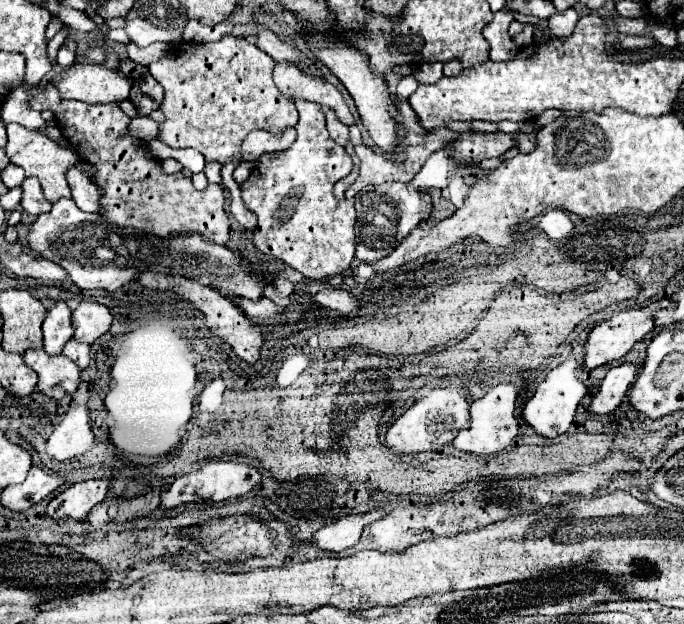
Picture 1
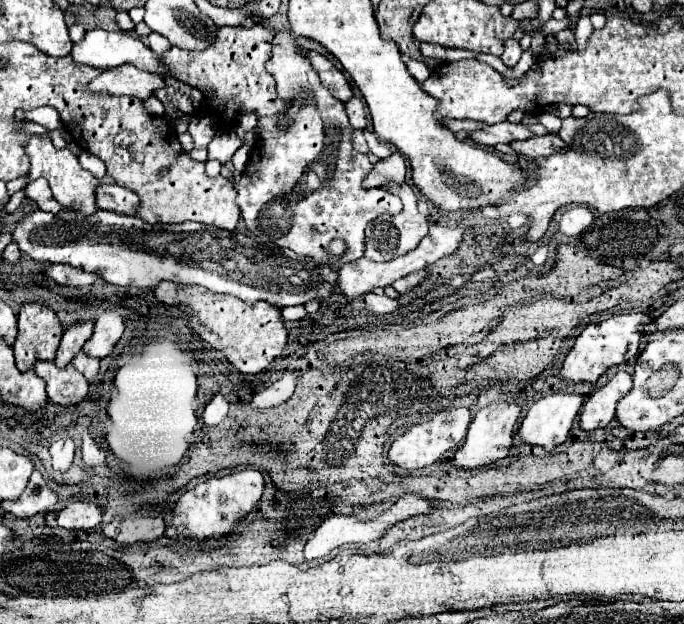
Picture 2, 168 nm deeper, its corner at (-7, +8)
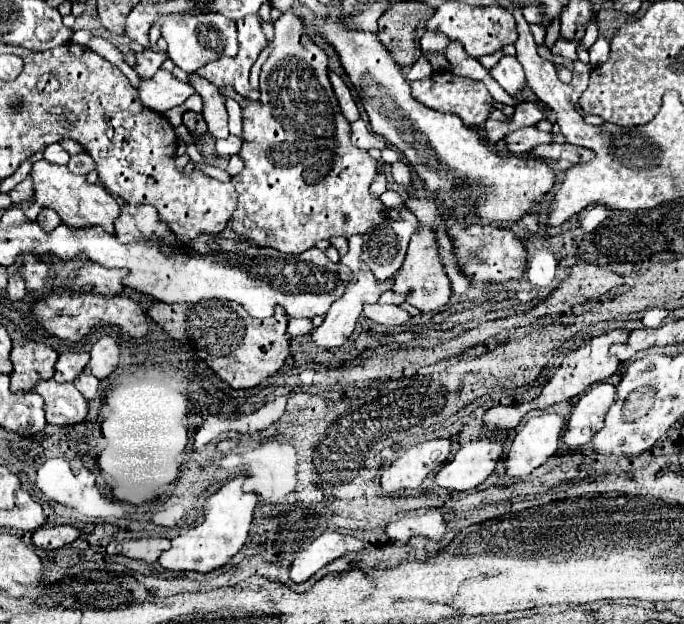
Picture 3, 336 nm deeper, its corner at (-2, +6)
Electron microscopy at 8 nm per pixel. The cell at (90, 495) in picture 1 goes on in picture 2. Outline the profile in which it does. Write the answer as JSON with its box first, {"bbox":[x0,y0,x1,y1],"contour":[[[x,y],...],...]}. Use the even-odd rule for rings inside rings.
{"bbox":[45,502,103,530],"contour":[[[73,502],[61,512],[49,512],[45,516],[45,524],[51,528],[65,528],[65,530],[93,530],[101,524],[103,510],[89,502]]]}

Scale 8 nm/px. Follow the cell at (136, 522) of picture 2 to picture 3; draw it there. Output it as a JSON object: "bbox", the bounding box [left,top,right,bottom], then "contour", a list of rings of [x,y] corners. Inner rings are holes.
{"bbox":[106,538,170,562],"contour":[[[138,538],[138,540],[112,540],[106,546],[108,554],[124,554],[128,558],[138,558],[146,562],[156,562],[162,550],[170,548],[166,538]]]}

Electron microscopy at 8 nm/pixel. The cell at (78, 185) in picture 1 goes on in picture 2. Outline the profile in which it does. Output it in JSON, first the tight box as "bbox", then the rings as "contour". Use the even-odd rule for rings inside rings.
{"bbox":[97,184,139,216],"contour":[[[99,184],[97,206],[101,210],[111,210],[111,212],[119,212],[125,216],[133,216],[137,214],[137,208],[139,208],[139,196],[117,184]]]}

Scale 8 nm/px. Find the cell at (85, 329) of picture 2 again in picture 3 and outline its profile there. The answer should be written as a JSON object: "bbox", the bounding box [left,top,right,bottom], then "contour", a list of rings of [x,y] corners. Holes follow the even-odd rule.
{"bbox":[54,352,88,382],"contour":[[[62,352],[56,362],[54,380],[56,382],[72,382],[88,364],[88,352]]]}

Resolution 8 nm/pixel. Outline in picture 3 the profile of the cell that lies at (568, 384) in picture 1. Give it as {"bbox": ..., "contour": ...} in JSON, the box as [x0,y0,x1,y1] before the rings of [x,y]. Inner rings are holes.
{"bbox":[506,412,564,478],"contour":[[[554,412],[528,418],[524,428],[516,432],[512,448],[506,456],[506,474],[522,478],[542,466],[558,450],[562,428],[564,418]]]}

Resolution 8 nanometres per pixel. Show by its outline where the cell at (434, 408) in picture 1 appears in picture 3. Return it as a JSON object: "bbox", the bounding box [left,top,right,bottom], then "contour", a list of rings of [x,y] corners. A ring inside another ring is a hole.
{"bbox":[382,438,452,494],"contour":[[[436,438],[410,446],[394,464],[382,472],[384,494],[396,494],[404,488],[418,488],[424,478],[434,474],[450,456],[452,442],[448,438]]]}

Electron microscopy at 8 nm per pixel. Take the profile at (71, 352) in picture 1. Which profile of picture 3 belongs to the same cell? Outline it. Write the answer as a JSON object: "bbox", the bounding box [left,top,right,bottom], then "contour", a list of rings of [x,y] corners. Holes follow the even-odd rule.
{"bbox":[74,372,98,400],"contour":[[[82,372],[76,380],[74,380],[74,386],[82,392],[82,396],[84,398],[88,398],[88,400],[92,400],[94,396],[96,396],[96,388],[98,388],[98,378],[94,378],[92,374],[88,374],[88,372]]]}

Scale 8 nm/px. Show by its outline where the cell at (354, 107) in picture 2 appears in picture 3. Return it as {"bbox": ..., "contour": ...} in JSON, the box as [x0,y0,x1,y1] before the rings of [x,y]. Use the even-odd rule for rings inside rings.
{"bbox":[352,120,386,150],"contour":[[[362,120],[352,122],[352,144],[358,146],[358,148],[364,148],[364,150],[386,146],[386,142],[382,138],[378,138],[376,134],[372,134]]]}

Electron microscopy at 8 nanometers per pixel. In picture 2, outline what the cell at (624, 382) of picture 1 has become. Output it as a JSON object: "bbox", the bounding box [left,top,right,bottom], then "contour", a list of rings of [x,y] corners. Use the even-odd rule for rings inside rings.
{"bbox":[579,372,633,430],"contour":[[[617,372],[603,388],[597,388],[585,400],[579,416],[579,426],[583,430],[605,428],[615,416],[617,402],[631,390],[631,386],[633,386],[631,376],[627,372]]]}

